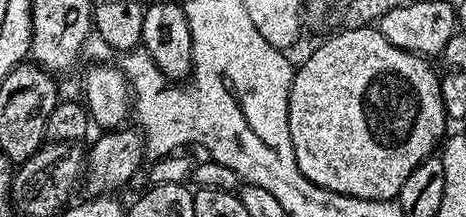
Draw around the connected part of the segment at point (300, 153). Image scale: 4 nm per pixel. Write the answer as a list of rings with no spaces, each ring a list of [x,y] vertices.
[[[376,27],[346,29],[323,41],[294,71],[289,129],[295,162],[320,188],[364,200],[393,200],[407,174],[434,155],[446,135],[441,82],[426,57],[391,46]]]

